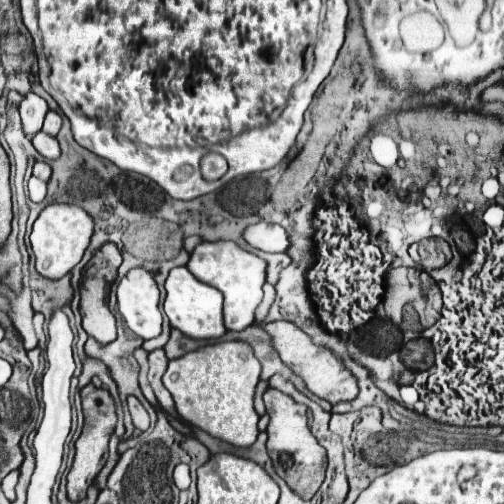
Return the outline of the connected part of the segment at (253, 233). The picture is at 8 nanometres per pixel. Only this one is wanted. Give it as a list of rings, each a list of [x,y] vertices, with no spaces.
[[[258,222],[244,232],[248,244],[264,252],[286,252],[290,248],[290,236],[280,224]]]

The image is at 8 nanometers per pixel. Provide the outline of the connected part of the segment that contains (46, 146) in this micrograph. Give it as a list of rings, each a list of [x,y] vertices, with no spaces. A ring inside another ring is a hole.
[[[38,132],[38,134],[32,138],[32,144],[34,144],[34,148],[40,152],[40,156],[44,156],[46,160],[56,160],[56,158],[60,156],[60,146],[58,146],[56,138],[46,136],[44,132]]]

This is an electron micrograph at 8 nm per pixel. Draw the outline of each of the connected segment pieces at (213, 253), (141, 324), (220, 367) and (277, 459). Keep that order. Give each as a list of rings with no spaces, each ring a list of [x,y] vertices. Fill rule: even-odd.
[[[216,240],[216,242],[200,242],[186,268],[202,282],[216,286],[224,294],[224,324],[228,330],[244,330],[254,322],[254,312],[262,302],[262,286],[266,282],[266,262],[240,248],[232,240]]]
[[[132,268],[118,282],[118,310],[128,328],[142,340],[156,338],[162,332],[158,302],[160,290],[148,270]]]
[[[232,340],[208,344],[176,360],[170,360],[162,382],[172,394],[182,420],[234,446],[250,446],[258,436],[254,392],[260,372],[262,364],[254,356],[252,346],[248,342]]]
[[[268,388],[264,392],[264,404],[266,412],[270,416],[268,424],[268,456],[274,462],[276,474],[286,480],[286,484],[300,494],[304,500],[310,500],[318,488],[324,482],[324,472],[326,472],[326,450],[318,444],[318,440],[312,436],[308,428],[308,408],[304,404],[294,402],[290,396],[282,394],[276,388]]]

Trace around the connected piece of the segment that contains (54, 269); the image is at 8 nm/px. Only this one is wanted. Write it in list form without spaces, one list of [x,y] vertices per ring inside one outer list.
[[[48,204],[36,218],[30,234],[30,244],[36,258],[38,274],[48,280],[60,280],[62,276],[66,276],[82,260],[82,254],[90,244],[92,232],[94,232],[94,222],[80,206]]]

